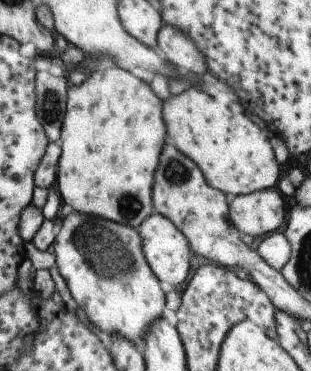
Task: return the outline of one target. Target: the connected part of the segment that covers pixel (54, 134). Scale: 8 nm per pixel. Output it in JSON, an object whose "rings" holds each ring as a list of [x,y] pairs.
{"rings":[[[36,71],[35,113],[49,142],[59,145],[60,125],[66,108],[69,82],[62,75]]]}

